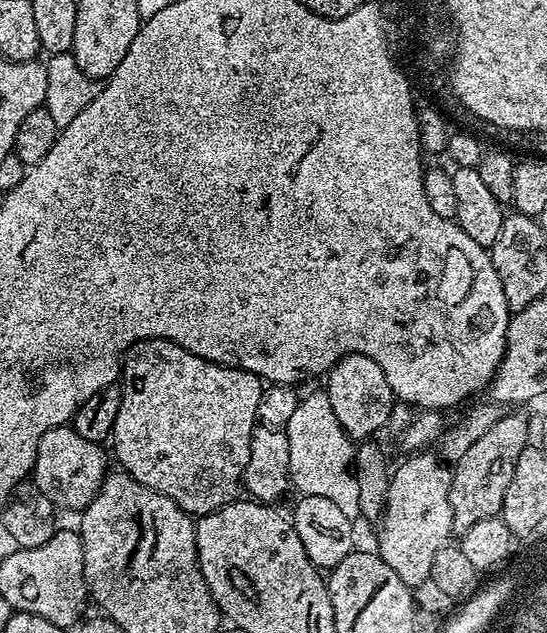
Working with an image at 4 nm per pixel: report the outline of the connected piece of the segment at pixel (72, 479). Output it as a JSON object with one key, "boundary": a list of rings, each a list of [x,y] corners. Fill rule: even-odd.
{"boundary":[[[67,425],[48,429],[44,437],[40,437],[38,448],[34,454],[34,470],[32,482],[35,487],[54,503],[55,508],[81,513],[94,500],[102,488],[108,474],[106,455],[103,448],[92,441],[84,441],[73,426]]]}

